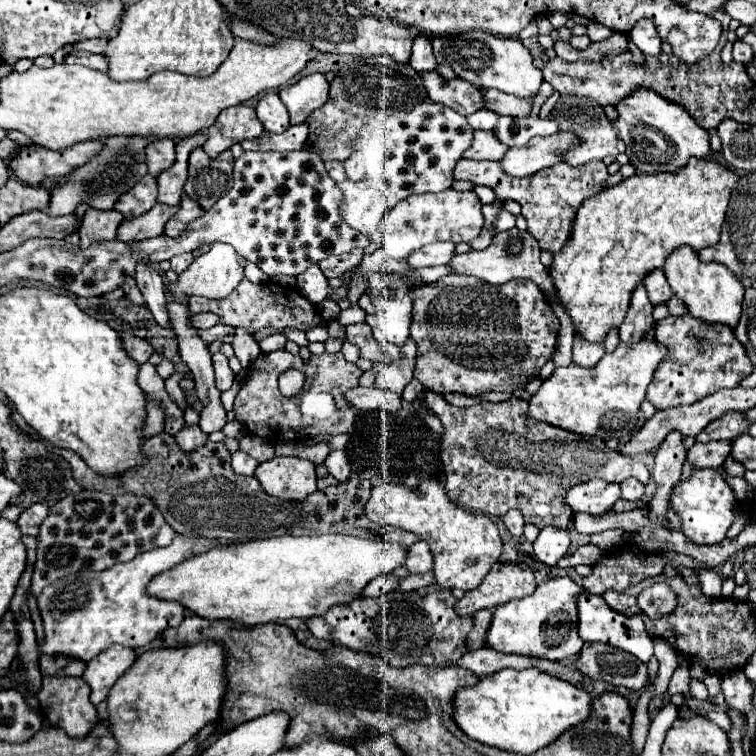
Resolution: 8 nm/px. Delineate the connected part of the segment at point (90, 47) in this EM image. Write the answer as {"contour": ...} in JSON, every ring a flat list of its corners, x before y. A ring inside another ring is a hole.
{"contour":[[100,38,100,40,84,40,84,42,78,42,78,50,102,54,104,48,106,48,106,42,108,42,106,38]]}

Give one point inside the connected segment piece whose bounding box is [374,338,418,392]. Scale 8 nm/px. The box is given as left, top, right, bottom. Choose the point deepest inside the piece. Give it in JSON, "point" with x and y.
{"point":[394,377]}

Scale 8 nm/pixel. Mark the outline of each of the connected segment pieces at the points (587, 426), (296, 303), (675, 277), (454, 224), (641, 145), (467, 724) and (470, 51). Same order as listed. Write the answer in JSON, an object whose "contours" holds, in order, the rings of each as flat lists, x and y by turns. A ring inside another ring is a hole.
{"contours":[[[644,336,634,344,618,344,612,354,604,358,594,368,582,368,580,364,570,364,556,368,550,378,544,380,540,390,530,398,530,418,538,422,548,422,564,430,606,438,622,438,632,432,638,424,638,410,646,398,646,388,658,368,660,360,666,358,666,346,658,340,648,340]],[[244,278,228,298,208,300,208,298,202,298,202,296,190,296,190,298,186,298,186,304,188,304,188,310,192,314,216,312,222,318,222,322,226,322,234,328,242,326,250,334,254,334,256,330,262,330,266,326,272,326,276,330,280,330,280,328,298,328,298,330,306,332,308,328,324,324,318,310,296,288,288,288,288,286,282,286,278,282,254,284,248,278]],[[676,248,664,264,664,274,668,278,668,284,672,286,674,294,682,298,688,306,688,312,694,318,700,318,708,324,726,324,734,328,740,320,742,312,742,298,744,298,744,286,742,282,722,264,718,262,702,262,698,260,696,252,690,252,690,248]],[[448,188,446,192,424,192,402,200,392,212,380,222,382,248,390,258,406,258,410,252,434,242,434,240,456,240,470,242,480,234,484,226,482,202,474,192,458,192]],[[638,86,614,108,618,112,618,116,612,120,614,130,618,132,618,138,626,144,630,164,636,166,638,174,674,172,684,166,690,156,704,158,710,154,708,132,696,124,696,120,686,112,686,108,666,100,652,88]],[[538,668,500,670,480,678,472,688,462,688,454,698,454,720,472,740,516,754,532,754,546,748,566,728,588,720,590,712,592,696,588,690,544,674]],[[474,30,454,36,434,36,432,46,438,64,448,64,458,74,458,78,470,80,478,88,494,88,518,98,532,98,542,84,542,72,534,66,530,50,524,48,516,38]]]}

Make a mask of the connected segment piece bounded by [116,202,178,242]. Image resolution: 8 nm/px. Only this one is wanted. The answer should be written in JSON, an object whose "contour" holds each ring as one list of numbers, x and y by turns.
{"contour":[[154,204,148,212,142,216,132,218,130,222,122,222,118,228,118,240,130,242,130,240,144,240,152,236,160,236,164,232,164,224,178,212,178,206,168,204]]}

